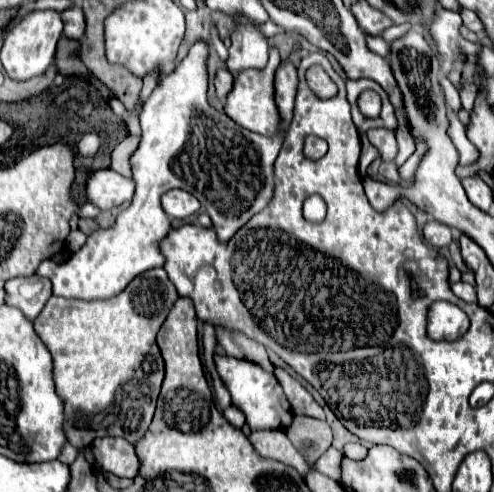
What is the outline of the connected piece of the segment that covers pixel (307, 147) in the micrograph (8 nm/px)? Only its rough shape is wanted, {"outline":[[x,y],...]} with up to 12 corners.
{"outline":[[308,135],[304,139],[304,155],[320,159],[324,141]]}

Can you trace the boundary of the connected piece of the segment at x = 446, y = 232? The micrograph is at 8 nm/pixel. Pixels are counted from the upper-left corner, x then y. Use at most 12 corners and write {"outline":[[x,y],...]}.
{"outline":[[426,223],[424,237],[434,247],[448,247],[452,231],[442,223]]}

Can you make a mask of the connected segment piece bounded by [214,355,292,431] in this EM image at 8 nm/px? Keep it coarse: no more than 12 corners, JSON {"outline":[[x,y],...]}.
{"outline":[[216,355],[252,431],[284,429],[292,409],[274,375]]}

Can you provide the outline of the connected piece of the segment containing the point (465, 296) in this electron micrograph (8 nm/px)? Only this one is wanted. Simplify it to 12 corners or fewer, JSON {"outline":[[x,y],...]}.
{"outline":[[470,283],[452,285],[462,301],[476,301],[476,289]]}

